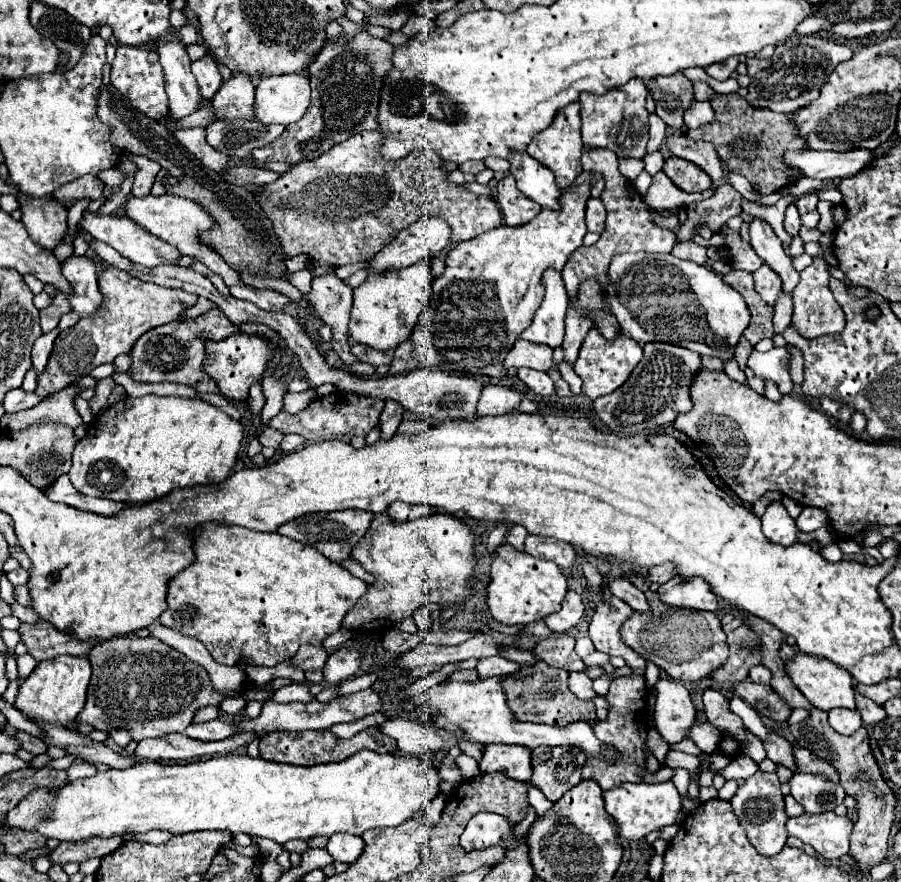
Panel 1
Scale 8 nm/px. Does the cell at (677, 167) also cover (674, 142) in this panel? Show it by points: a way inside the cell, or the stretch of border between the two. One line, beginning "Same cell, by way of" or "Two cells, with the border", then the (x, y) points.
Two cells, with the border (673, 156), (678, 156), (683, 158), (683, 160), (696, 164), (711, 177), (713, 182)

